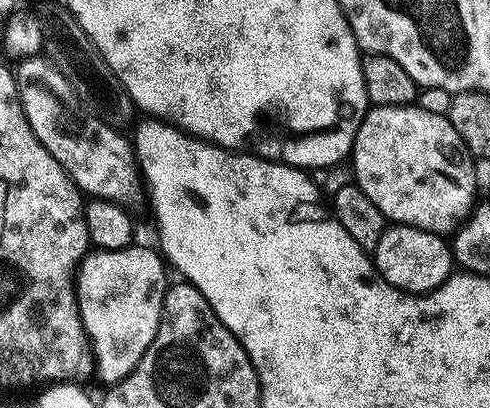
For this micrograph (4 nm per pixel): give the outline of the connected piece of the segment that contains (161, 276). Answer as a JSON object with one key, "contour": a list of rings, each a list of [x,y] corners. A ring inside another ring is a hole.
{"contour":[[[130,246],[121,248],[117,252],[93,250],[88,253],[88,262],[82,263],[75,273],[75,295],[77,297],[77,312],[82,318],[88,317],[88,312],[97,312],[97,320],[103,331],[109,335],[109,341],[101,348],[101,356],[105,360],[114,360],[117,364],[109,364],[102,370],[101,376],[107,383],[116,385],[129,375],[130,366],[139,363],[143,354],[151,346],[155,334],[161,325],[161,311],[165,301],[166,261],[160,251],[149,248]]]}

